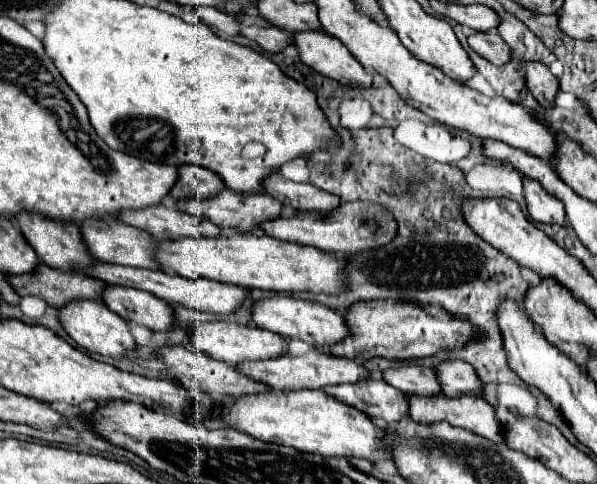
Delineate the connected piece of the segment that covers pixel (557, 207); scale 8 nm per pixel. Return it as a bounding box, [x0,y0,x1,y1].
[523,176,567,226]

